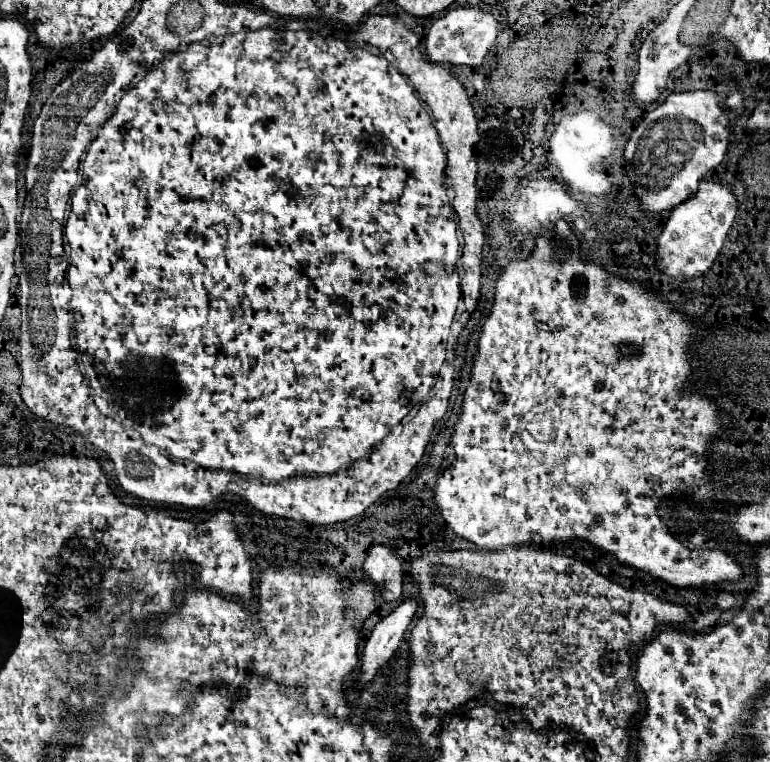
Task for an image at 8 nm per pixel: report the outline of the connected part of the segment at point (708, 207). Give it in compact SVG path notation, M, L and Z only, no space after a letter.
M702 179L698 191L684 203L676 205L666 221L666 227L658 241L658 269L666 271L666 275L676 277L678 281L706 273L712 267L718 251L722 249L726 233L734 223L736 209L738 201L730 187Z

